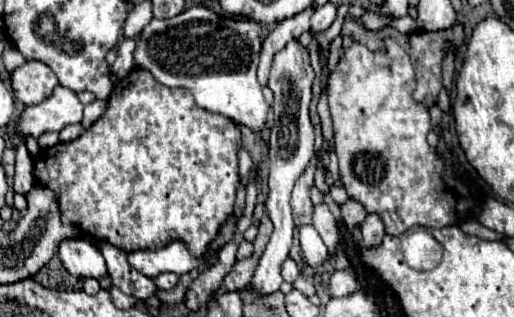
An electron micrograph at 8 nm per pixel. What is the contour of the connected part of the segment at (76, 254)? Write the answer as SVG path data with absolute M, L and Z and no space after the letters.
M70 238L60 244L58 256L64 264L64 268L78 278L104 278L108 276L106 262L100 254L100 250L84 238Z

